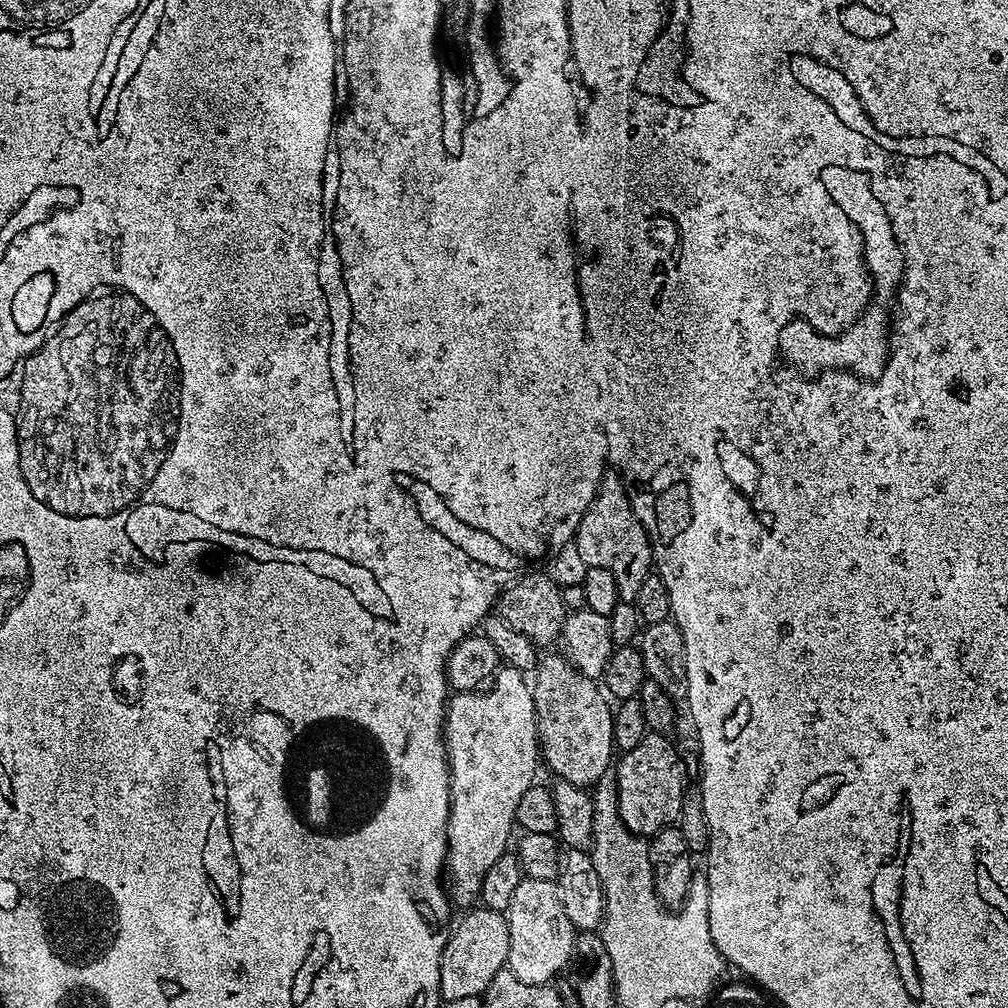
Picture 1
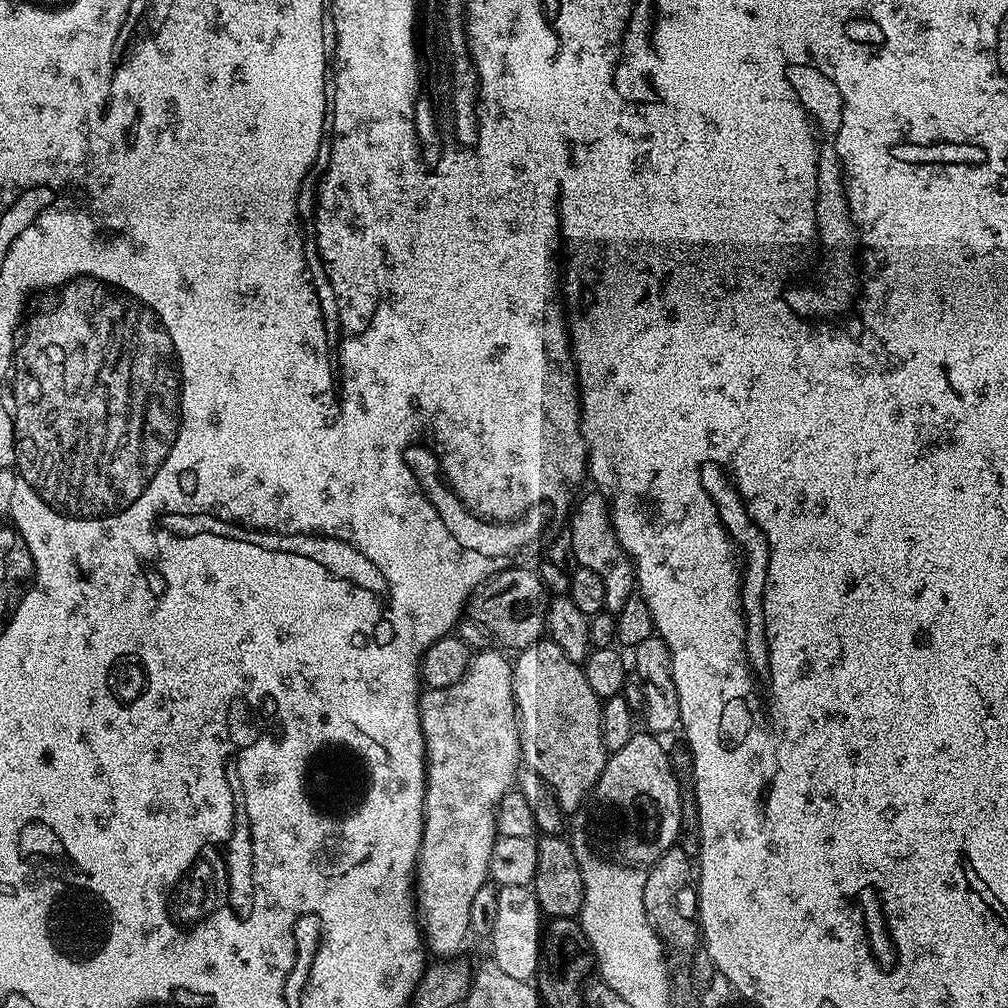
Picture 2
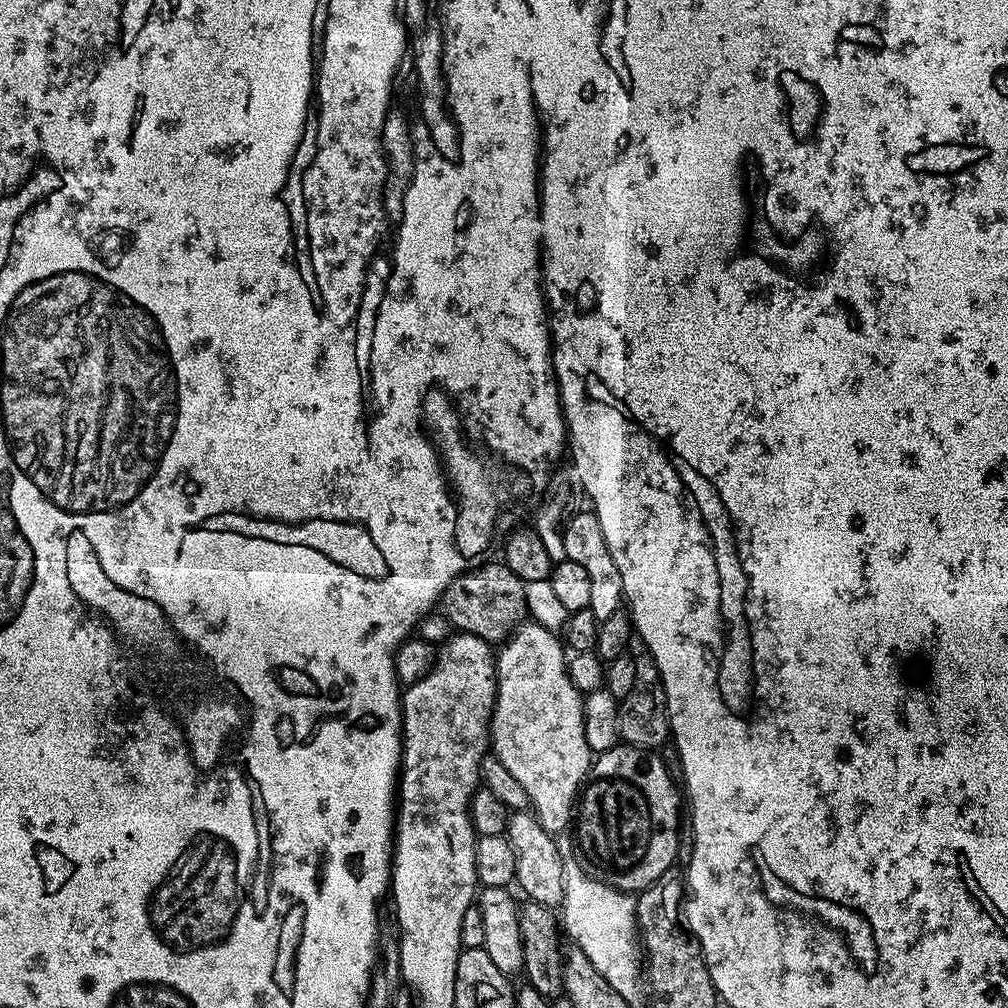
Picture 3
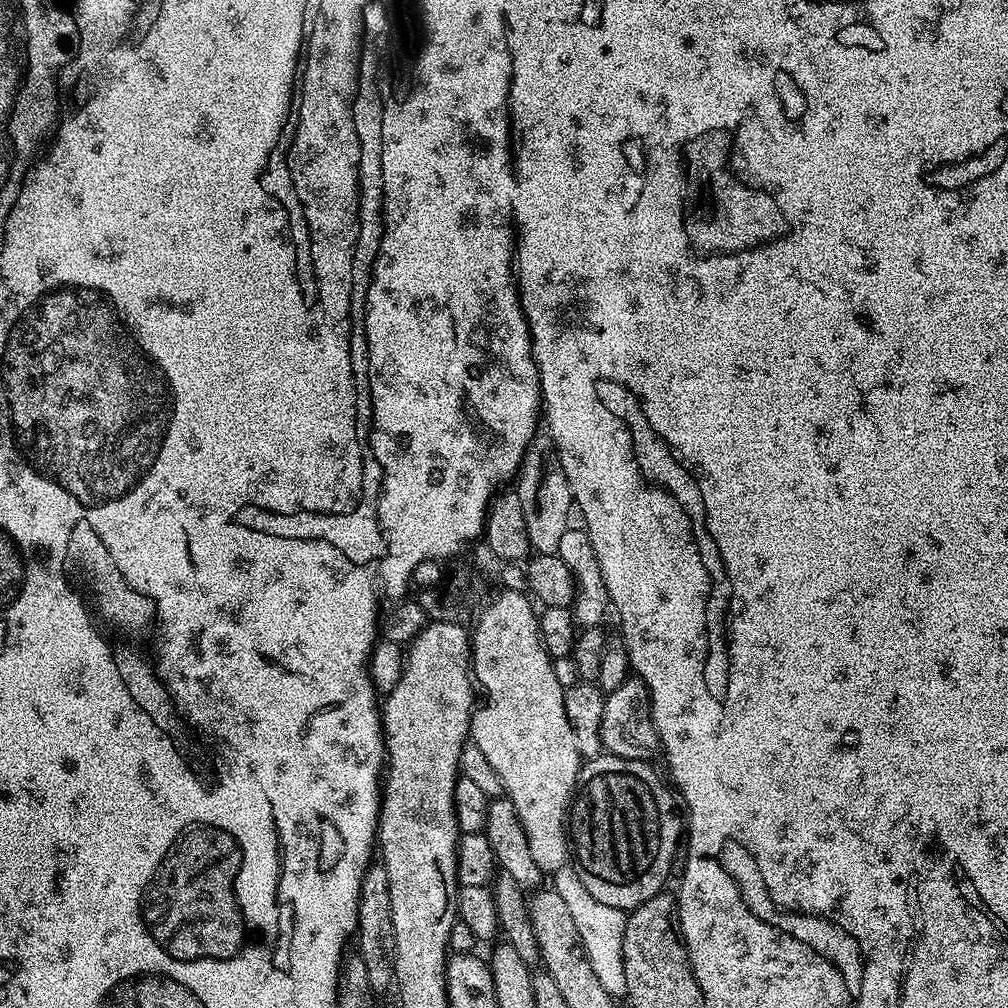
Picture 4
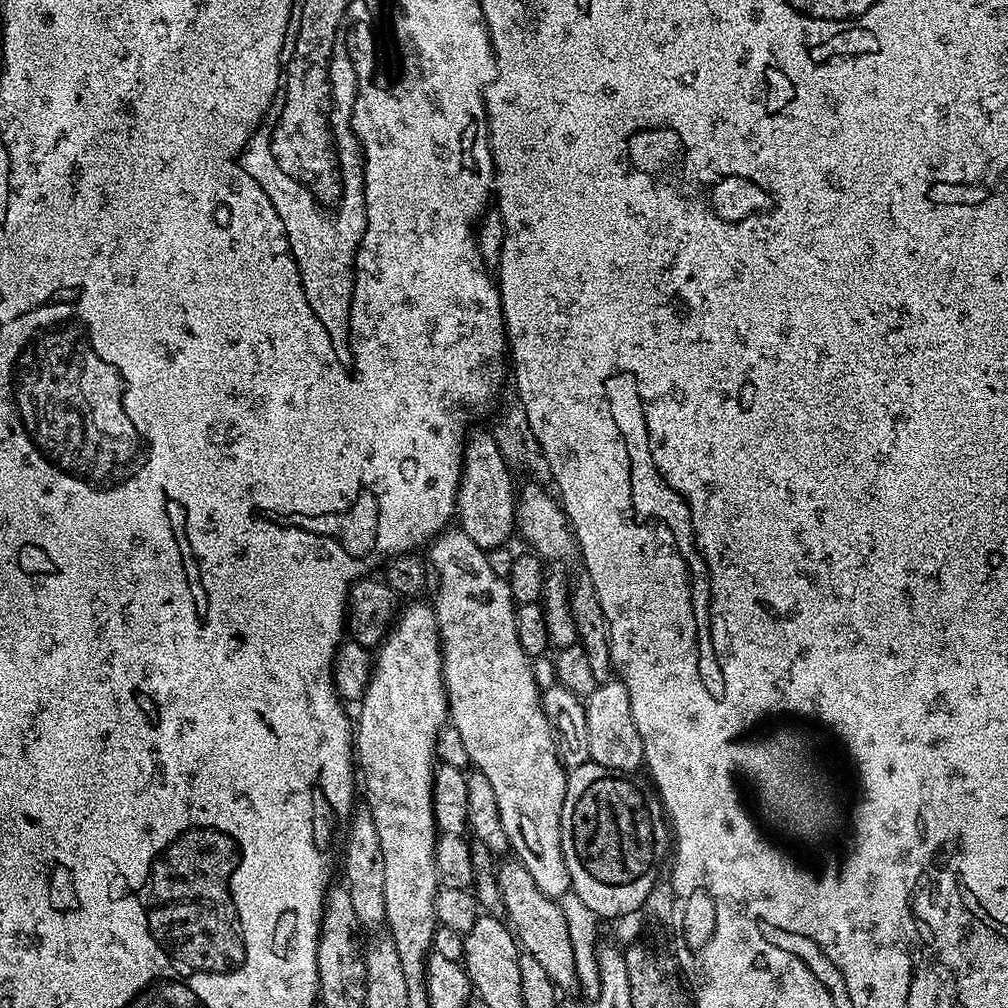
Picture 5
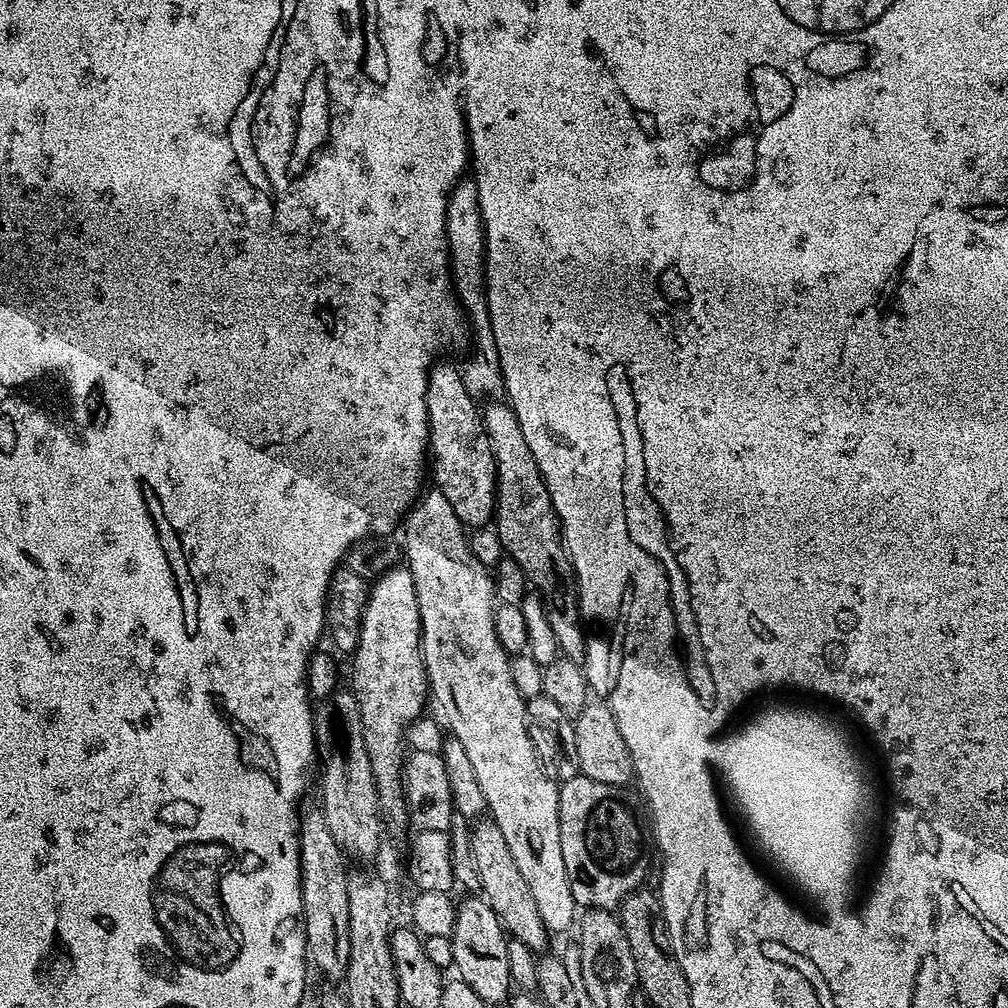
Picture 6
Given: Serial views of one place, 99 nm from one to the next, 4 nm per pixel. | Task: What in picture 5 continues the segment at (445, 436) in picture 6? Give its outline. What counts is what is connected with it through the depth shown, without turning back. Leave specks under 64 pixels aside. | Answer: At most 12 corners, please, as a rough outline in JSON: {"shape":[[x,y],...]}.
{"shape":[[491,433],[467,437],[456,516],[487,552],[515,531],[516,485]]}

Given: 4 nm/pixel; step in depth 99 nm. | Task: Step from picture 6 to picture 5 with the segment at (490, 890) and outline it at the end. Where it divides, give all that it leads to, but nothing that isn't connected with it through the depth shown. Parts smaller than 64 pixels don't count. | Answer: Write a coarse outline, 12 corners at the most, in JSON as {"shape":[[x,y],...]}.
{"shape":[[515,858],[496,868],[507,923],[561,993],[581,983],[560,904]]}

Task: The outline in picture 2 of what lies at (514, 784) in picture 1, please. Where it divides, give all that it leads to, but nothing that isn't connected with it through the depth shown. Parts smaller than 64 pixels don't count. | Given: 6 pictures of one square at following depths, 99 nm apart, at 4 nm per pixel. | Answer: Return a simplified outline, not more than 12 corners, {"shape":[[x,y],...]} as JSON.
{"shape":[[512,664],[420,697],[418,923],[470,936],[496,803],[522,768]]}

